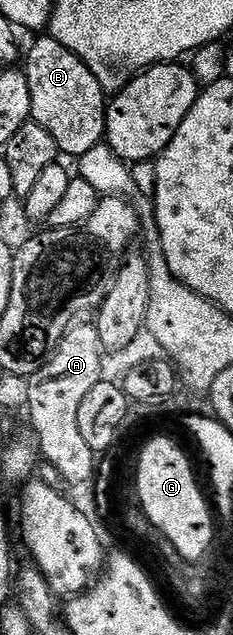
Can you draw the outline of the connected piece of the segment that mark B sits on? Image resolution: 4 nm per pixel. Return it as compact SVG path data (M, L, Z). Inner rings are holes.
M40 34L33 40L36 41L28 52L26 65L32 120L51 134L63 155L65 152L73 158L82 157L105 139L106 89L100 85L92 69L51 34Z

